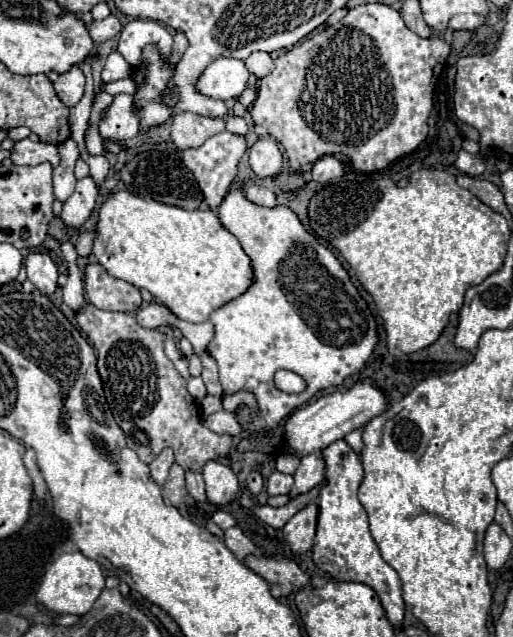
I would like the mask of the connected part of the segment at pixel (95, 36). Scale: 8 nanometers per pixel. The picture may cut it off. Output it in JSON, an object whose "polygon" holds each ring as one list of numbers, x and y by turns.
{"polygon":[[108,16,106,20,100,20,100,22,94,20,94,22,88,26,88,32,90,32,90,36,92,36,92,40,94,40,96,44,114,38,120,30,122,30,122,24,120,24,120,20,118,20,116,16]]}

